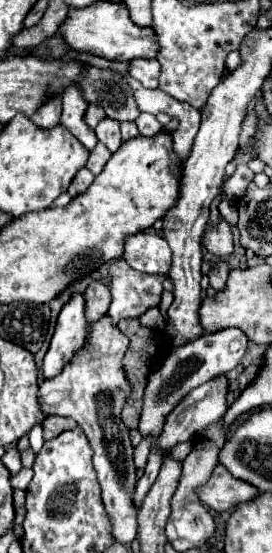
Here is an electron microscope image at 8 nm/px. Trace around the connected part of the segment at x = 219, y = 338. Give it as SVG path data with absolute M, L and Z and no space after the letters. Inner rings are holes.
M222 329L222 331L210 333L210 335L202 335L190 343L174 349L166 357L162 367L158 367L158 371L154 371L154 375L150 375L146 391L144 391L144 405L140 411L138 431L142 437L152 437L152 447L150 447L150 455L148 455L148 465L144 469L144 475L138 479L138 489L134 493L134 499L138 499L138 507L140 507L142 499L146 497L146 491L150 491L152 483L156 481L160 465L164 461L164 455L160 453L156 439L162 433L166 417L194 387L210 381L214 375L232 371L240 363L242 355L246 353L246 345L248 345L248 337L240 329Z

